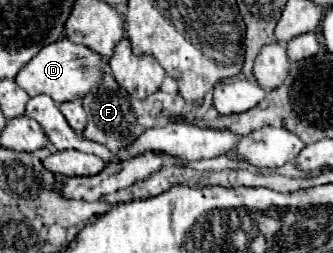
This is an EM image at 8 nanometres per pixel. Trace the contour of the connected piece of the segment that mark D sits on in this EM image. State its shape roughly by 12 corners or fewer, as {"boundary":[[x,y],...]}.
{"boundary":[[66,36],[16,76],[62,104],[102,84],[104,58]]}

